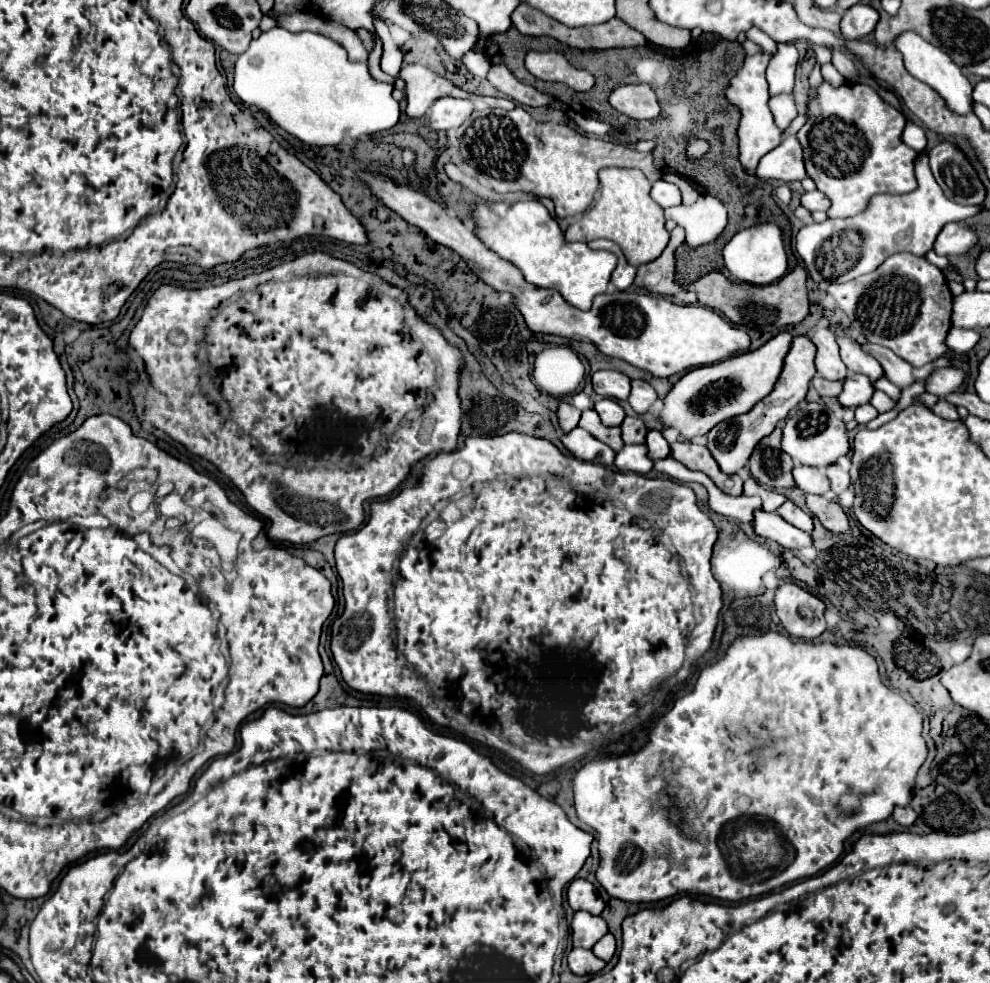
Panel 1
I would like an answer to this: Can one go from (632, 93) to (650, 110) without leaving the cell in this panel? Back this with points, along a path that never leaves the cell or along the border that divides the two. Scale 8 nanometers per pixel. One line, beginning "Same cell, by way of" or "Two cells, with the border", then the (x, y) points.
Same cell, by way of (639, 104)

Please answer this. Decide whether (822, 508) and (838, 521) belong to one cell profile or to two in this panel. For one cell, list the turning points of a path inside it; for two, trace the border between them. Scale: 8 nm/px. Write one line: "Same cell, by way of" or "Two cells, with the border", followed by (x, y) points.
Same cell, by way of (832, 513)

